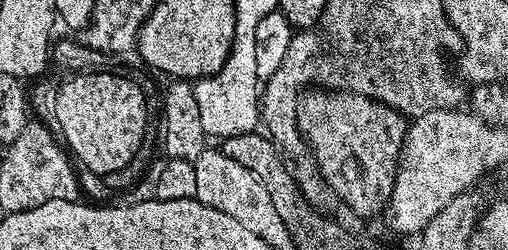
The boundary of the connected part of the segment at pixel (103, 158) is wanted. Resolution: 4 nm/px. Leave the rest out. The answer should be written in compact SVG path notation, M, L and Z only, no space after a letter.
M99 70L74 74L74 79L67 80L55 91L52 118L57 119L61 126L64 146L71 152L72 158L98 177L104 177L122 171L133 160L141 147L147 124L145 95L140 85L121 75Z

